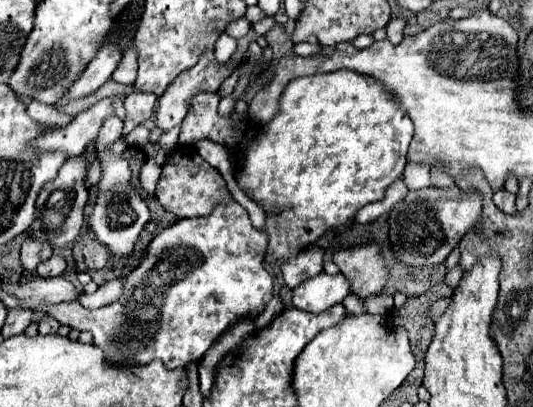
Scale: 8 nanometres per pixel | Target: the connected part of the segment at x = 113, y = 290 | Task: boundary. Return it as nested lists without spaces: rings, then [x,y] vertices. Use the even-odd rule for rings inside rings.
[[[114,279],[114,281],[104,283],[102,287],[98,287],[98,291],[92,295],[82,293],[80,305],[86,309],[98,309],[98,307],[104,307],[104,305],[116,301],[122,295],[122,291],[124,291],[124,279]]]

